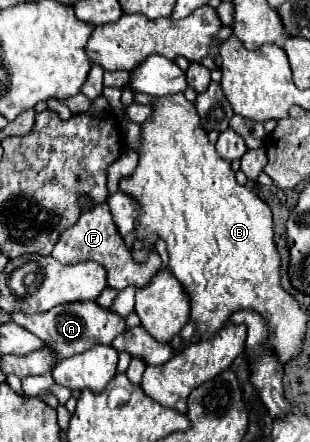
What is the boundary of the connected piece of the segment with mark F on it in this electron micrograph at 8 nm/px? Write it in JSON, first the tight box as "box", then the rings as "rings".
{"box":[52,204,162,290],"rings":[[[98,204],[86,212],[82,212],[82,218],[68,228],[56,242],[52,256],[60,262],[60,264],[78,264],[78,262],[86,262],[86,260],[94,260],[100,266],[104,266],[106,270],[106,280],[108,280],[108,288],[114,290],[124,290],[128,286],[136,286],[136,288],[144,288],[146,284],[150,284],[152,276],[162,268],[160,256],[156,252],[150,254],[150,258],[142,264],[132,260],[130,248],[124,244],[122,236],[118,234],[114,222],[112,222],[112,214],[108,204]]]}

